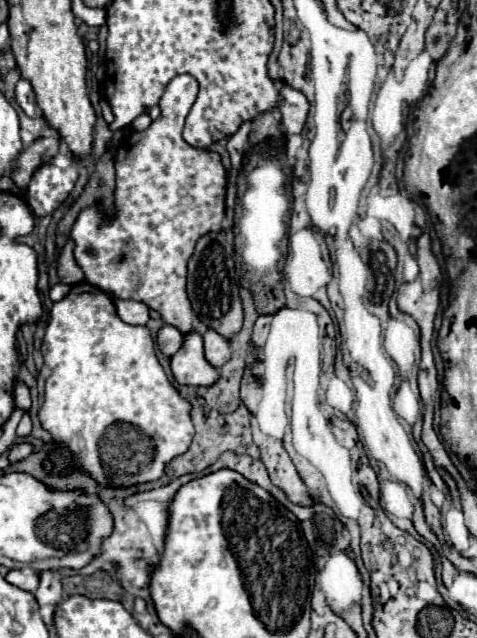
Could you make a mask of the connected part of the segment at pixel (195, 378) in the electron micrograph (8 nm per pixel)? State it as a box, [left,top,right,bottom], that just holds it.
[171,331,219,385]

